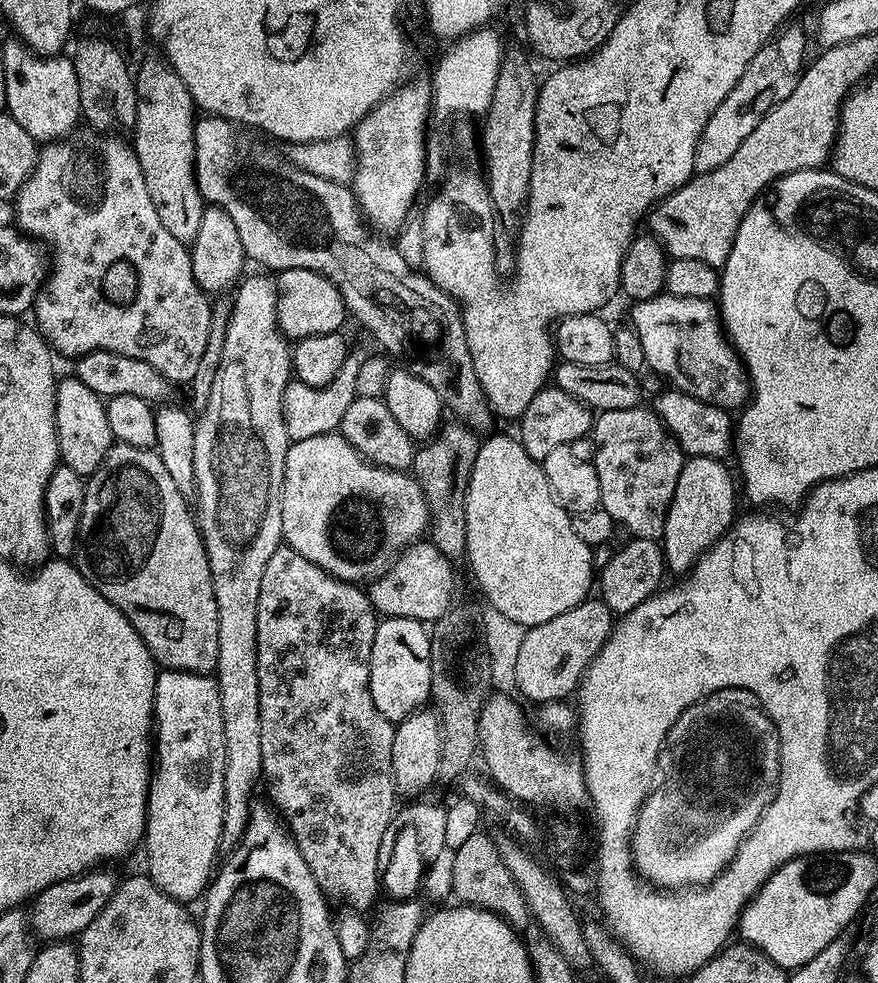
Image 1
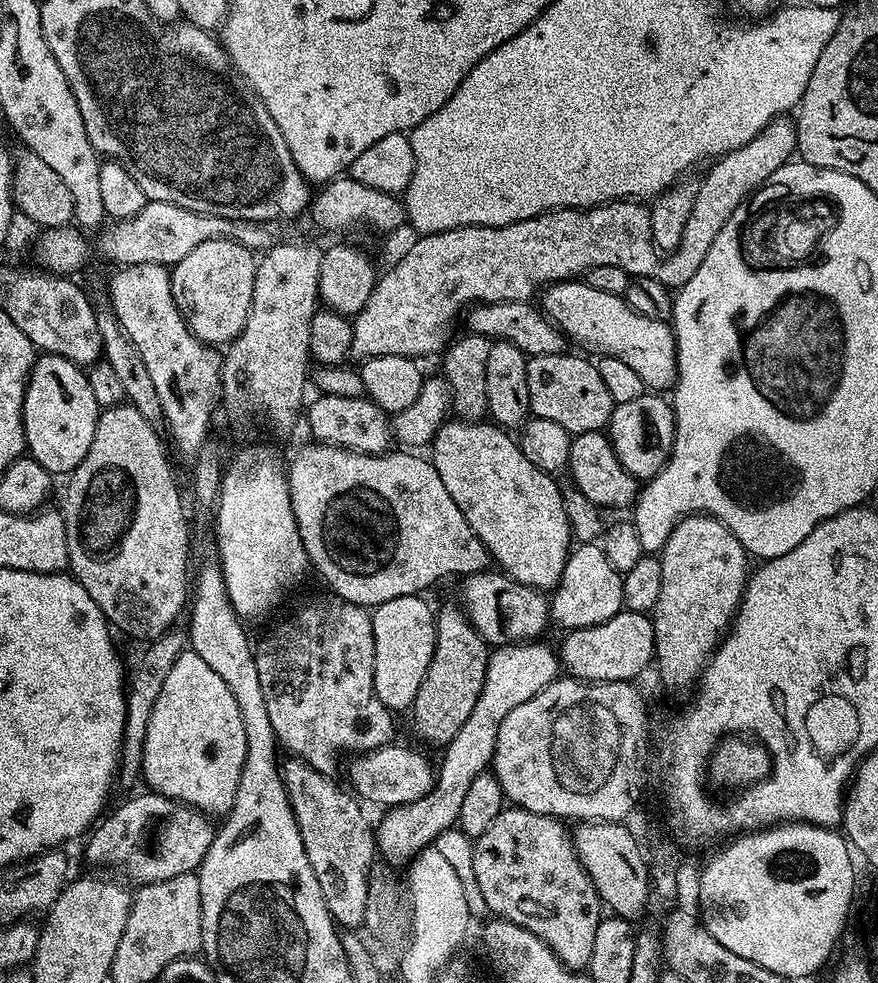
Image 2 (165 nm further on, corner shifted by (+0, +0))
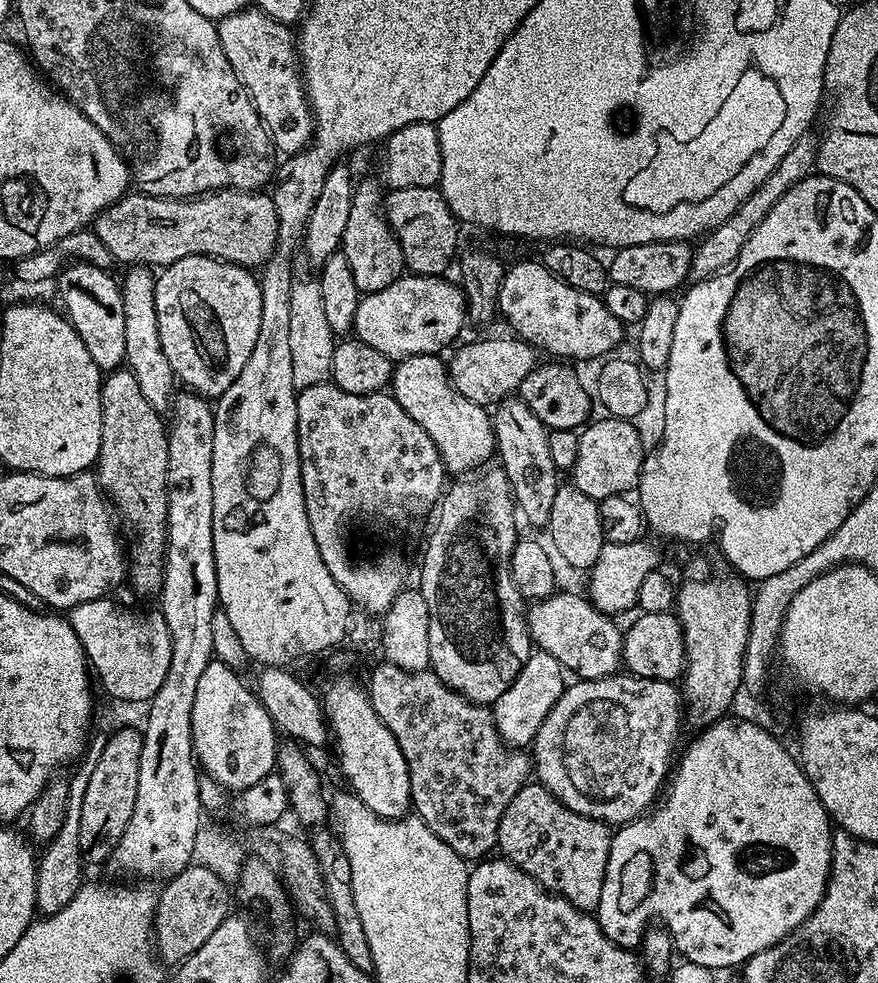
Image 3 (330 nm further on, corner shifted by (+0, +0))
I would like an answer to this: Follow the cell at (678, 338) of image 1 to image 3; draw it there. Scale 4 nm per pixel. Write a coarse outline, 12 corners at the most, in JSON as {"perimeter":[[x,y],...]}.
{"perimeter":[[543,262],[505,271],[499,315],[568,362],[615,353],[626,325]]}

